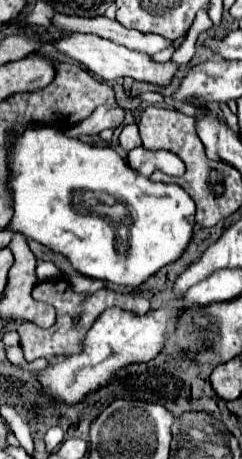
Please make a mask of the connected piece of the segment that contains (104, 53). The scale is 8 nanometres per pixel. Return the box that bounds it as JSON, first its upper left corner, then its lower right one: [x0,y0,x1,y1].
[54,34,180,88]

